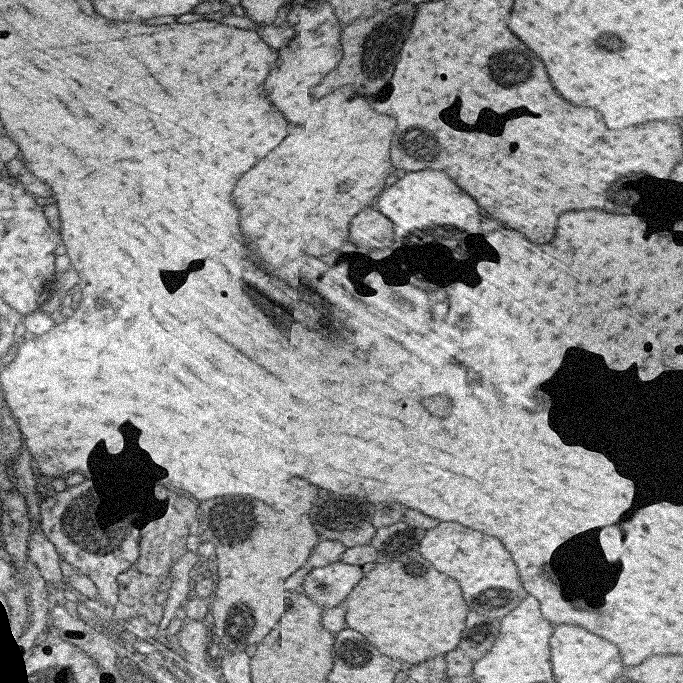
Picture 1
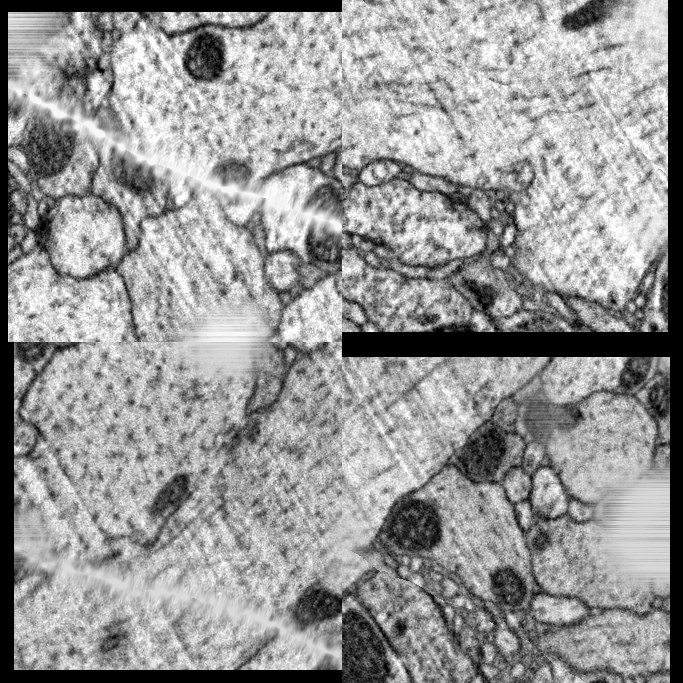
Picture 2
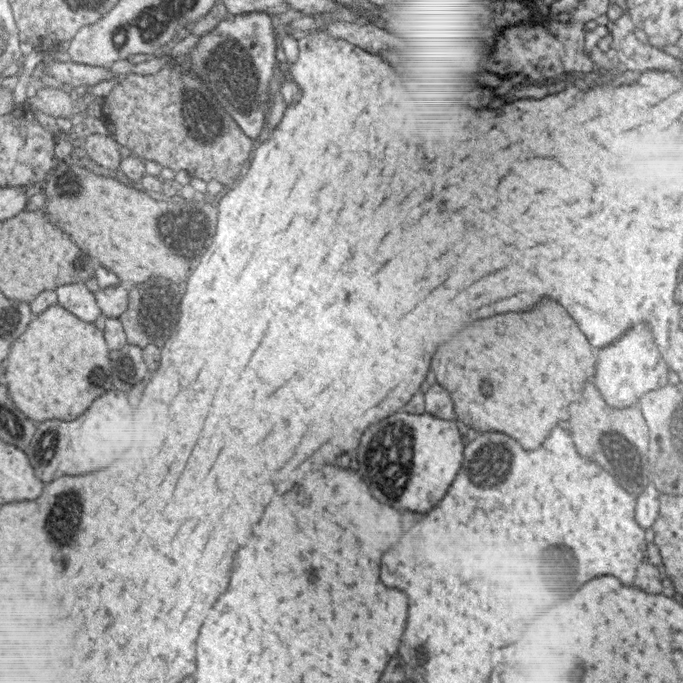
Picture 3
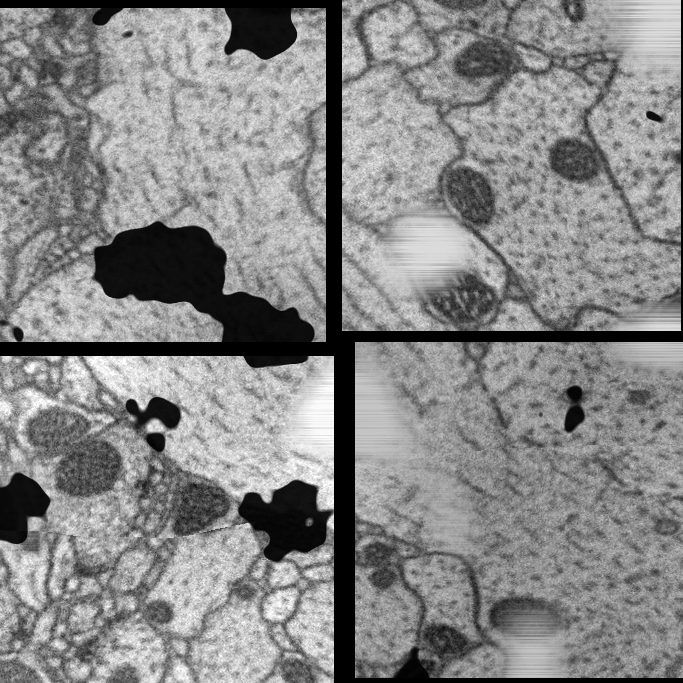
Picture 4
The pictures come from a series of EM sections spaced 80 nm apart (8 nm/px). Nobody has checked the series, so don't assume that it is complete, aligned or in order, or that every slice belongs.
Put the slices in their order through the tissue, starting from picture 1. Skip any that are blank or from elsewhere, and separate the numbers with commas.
1, 2, 3, 4

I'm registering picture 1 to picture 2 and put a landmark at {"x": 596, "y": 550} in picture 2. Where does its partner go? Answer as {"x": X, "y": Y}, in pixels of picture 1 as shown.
{"x": 313, "y": 652}

